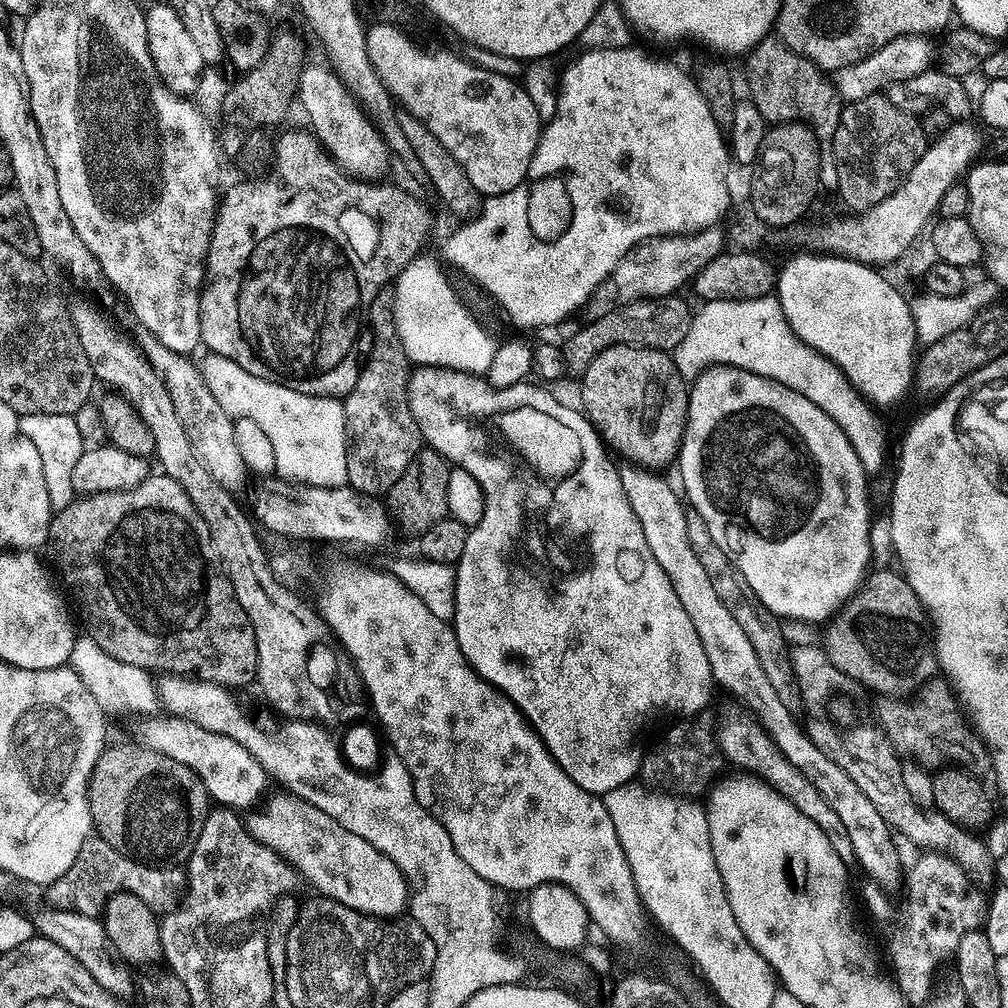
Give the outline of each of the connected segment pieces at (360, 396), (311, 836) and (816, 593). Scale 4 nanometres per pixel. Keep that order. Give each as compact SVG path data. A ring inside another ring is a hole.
M391 287L381 288L380 293L366 305L366 324L367 327L368 324L372 327L372 349L368 352L368 361L363 361L354 390L350 390L342 400L344 404L342 431L348 446L346 470L343 475L348 479L347 487L362 492L365 496L379 497L381 494L387 494L394 486L394 482L402 478L402 470L410 466L410 462L422 447L420 431L410 414L408 401L410 361L403 352L402 342L398 338L398 326L394 322L395 296L396 293Z
M291 794L279 802L276 810L266 816L250 820L250 831L270 850L292 865L301 877L304 876L317 888L321 897L337 900L342 906L350 906L356 912L373 918L396 918L410 904L410 889L403 874L366 838L350 834L338 822L313 804L307 804L299 796Z
M713 364L700 376L691 381L688 388L688 419L684 422L684 437L680 439L678 465L680 480L684 483L683 495L688 495L687 503L706 522L710 538L726 554L739 579L746 585L749 593L758 601L765 613L773 612L776 616L785 616L788 620L805 620L808 624L827 621L844 607L846 601L856 593L857 588L866 579L869 567L868 555L872 548L868 545L868 531L872 524L868 521L868 480L859 454L848 440L848 436L819 406L814 406L810 398L802 398L798 390L782 386L765 376L748 372L744 368L731 368L724 364Z

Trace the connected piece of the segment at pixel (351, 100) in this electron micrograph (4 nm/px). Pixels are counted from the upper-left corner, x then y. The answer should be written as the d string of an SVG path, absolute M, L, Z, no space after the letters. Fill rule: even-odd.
M312 64L301 67L295 77L295 99L304 107L304 112L308 115L311 131L317 140L323 144L325 151L329 153L333 160L343 168L349 177L359 178L364 182L376 182L388 168L389 143L382 137L381 131L373 124L369 115L361 108L355 96L349 92L348 87L340 80L331 67L319 68Z

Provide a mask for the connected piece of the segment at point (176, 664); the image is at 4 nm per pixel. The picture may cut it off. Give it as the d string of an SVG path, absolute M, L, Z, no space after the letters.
M163 474L149 475L138 486L128 488L125 492L96 492L93 496L73 499L70 506L59 509L53 515L52 524L48 528L47 547L52 547L56 555L56 568L64 579L66 587L72 591L76 604L80 607L79 623L84 623L83 631L94 642L110 654L110 658L118 658L118 662L126 662L130 666L138 666L152 674L171 674L174 677L195 678L206 683L219 684L229 690L244 688L256 680L256 646L254 630L247 620L246 611L234 594L234 586L224 573L224 567L214 550L214 542L210 538L210 530L206 522L199 516L187 497L187 494L174 480Z

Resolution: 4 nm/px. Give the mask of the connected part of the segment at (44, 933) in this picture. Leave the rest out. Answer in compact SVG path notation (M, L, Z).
M51 906L43 907L34 914L31 913L33 931L73 955L78 962L82 963L82 966L86 967L90 976L112 996L127 997L126 994L131 986L133 989L134 978L132 980L128 972L130 970L114 955L103 923L97 917L78 914L76 911L64 911Z

